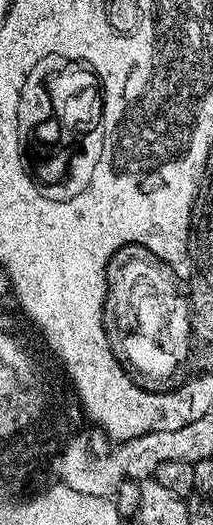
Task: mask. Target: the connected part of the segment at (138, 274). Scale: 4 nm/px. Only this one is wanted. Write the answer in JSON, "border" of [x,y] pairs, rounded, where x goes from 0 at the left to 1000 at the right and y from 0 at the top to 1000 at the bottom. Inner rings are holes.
{"border":[[[592,465],[545,480],[498,509],[498,573],[479,585],[479,619],[507,659],[554,691],[592,705],[610,726],[681,747],[775,745],[859,722],[850,701],[892,678],[901,634],[892,629],[897,581],[873,581],[836,541],[770,526],[784,503],[667,465]]]}

